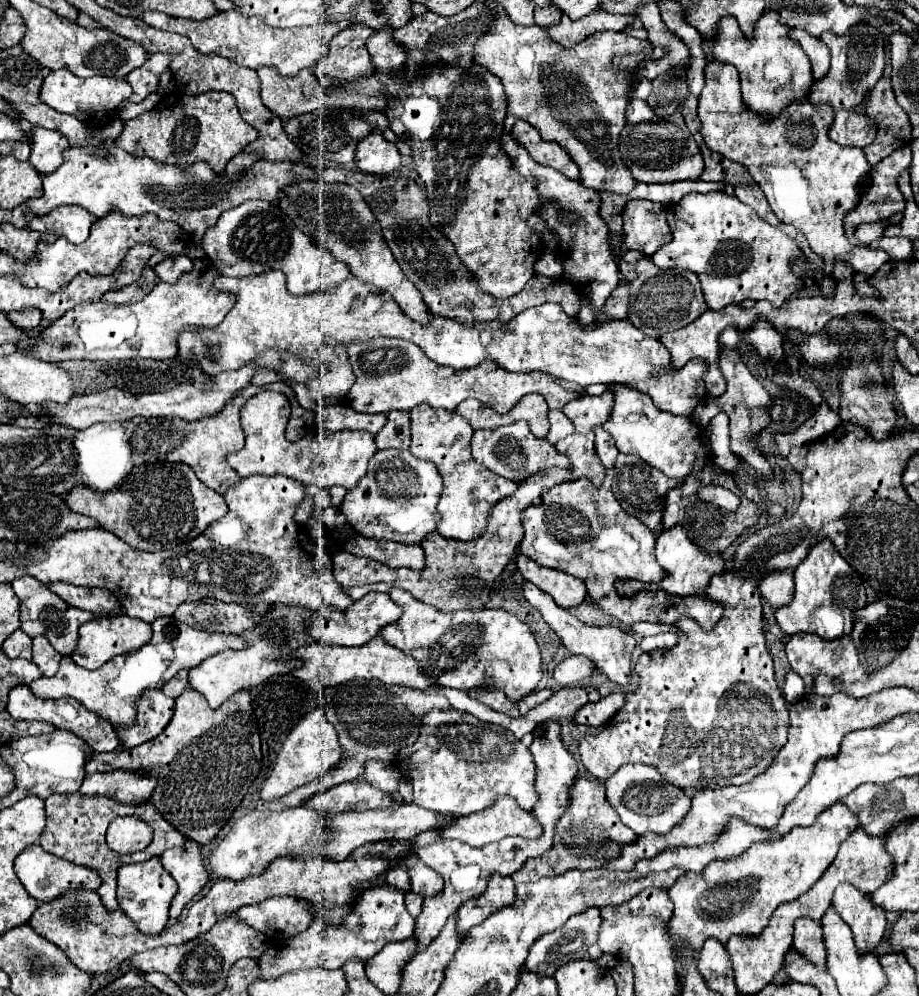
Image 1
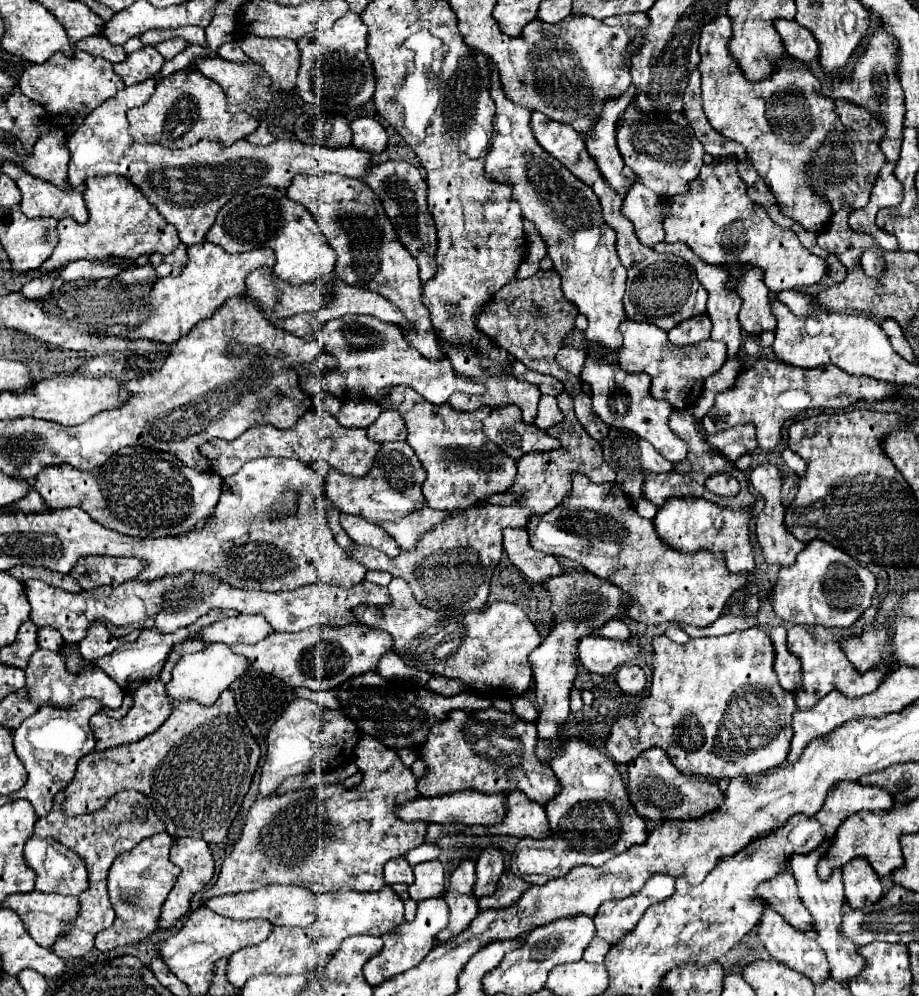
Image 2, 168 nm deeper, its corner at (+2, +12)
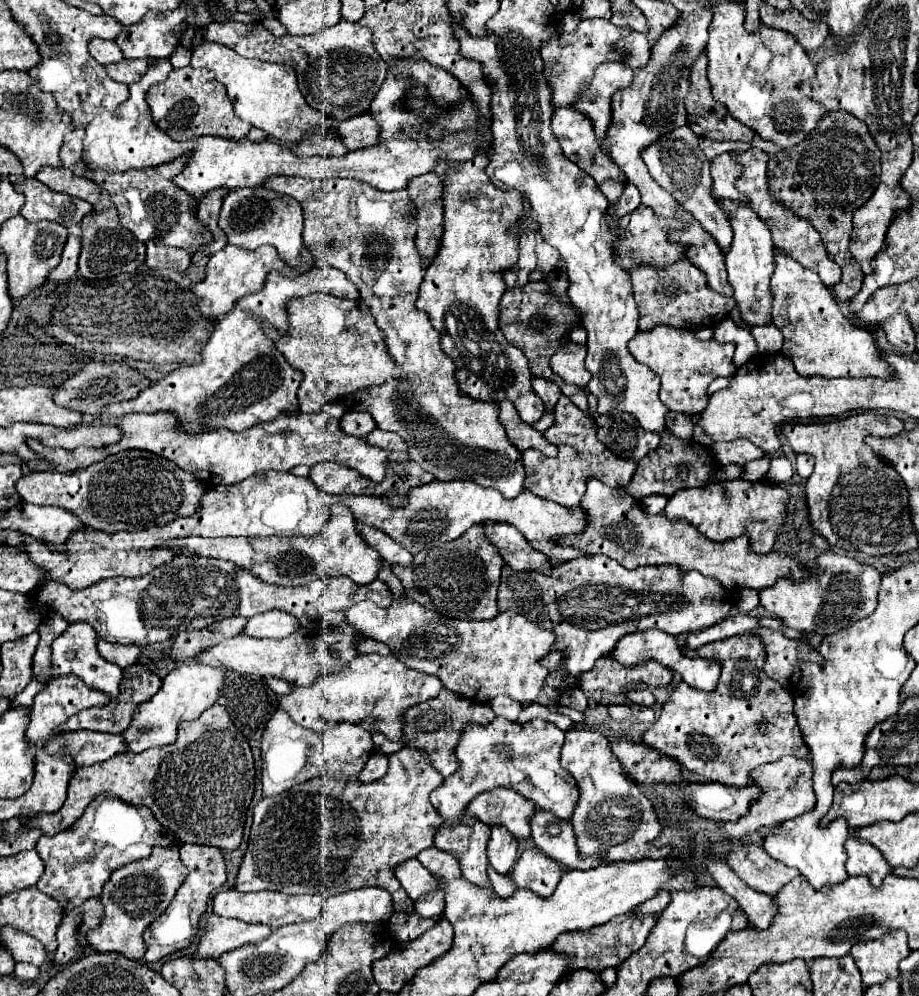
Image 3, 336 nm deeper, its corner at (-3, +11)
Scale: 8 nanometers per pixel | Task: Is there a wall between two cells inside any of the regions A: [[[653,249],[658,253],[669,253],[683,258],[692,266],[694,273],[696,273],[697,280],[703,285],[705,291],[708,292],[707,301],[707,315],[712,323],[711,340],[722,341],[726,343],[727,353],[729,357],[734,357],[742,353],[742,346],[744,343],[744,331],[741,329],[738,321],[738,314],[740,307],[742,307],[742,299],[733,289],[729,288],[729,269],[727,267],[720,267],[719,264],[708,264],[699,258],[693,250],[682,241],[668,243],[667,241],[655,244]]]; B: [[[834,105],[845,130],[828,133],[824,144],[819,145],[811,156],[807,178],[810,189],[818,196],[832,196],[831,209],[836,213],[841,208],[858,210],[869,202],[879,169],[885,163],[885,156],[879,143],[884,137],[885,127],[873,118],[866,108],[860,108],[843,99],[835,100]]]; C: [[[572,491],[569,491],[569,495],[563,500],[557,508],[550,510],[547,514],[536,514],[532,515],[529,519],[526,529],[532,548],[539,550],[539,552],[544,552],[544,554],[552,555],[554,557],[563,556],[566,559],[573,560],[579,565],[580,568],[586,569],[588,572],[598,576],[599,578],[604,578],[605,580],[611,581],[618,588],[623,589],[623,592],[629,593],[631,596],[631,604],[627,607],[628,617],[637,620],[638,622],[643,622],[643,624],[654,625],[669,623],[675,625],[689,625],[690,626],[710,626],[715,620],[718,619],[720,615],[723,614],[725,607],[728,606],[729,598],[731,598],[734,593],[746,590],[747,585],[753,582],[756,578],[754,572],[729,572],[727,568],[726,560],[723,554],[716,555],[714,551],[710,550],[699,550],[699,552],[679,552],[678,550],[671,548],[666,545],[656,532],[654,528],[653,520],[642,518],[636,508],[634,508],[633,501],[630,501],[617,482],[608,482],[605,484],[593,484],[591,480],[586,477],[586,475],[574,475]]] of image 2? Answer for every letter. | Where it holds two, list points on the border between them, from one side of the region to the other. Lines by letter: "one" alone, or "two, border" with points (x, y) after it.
A: one
B: one
C: one

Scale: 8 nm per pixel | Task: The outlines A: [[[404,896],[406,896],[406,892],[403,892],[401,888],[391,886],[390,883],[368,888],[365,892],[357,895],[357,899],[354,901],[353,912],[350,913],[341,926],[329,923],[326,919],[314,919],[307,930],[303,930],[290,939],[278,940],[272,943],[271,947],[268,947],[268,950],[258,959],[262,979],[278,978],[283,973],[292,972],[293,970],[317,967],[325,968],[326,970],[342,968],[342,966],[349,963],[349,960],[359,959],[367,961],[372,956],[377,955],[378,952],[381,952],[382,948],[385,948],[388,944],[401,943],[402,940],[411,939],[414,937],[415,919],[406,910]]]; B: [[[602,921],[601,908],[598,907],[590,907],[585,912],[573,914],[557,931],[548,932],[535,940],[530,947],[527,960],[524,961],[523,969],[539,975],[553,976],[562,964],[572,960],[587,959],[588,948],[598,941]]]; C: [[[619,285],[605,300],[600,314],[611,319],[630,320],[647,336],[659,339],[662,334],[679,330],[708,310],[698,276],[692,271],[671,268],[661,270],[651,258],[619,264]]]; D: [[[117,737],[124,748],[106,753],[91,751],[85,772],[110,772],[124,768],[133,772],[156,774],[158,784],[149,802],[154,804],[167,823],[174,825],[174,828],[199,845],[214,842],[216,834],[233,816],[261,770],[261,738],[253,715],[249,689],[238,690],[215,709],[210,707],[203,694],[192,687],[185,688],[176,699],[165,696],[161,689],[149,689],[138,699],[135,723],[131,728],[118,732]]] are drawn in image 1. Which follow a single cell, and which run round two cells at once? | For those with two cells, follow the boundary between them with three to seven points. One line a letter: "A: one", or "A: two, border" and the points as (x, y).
A: one
B: one
C: two, border (620, 277), (624, 278), (629, 284), (630, 297), (627, 319)
D: two, border (175, 699), (174, 709), (169, 722), (159, 734), (134, 747), (124, 748)

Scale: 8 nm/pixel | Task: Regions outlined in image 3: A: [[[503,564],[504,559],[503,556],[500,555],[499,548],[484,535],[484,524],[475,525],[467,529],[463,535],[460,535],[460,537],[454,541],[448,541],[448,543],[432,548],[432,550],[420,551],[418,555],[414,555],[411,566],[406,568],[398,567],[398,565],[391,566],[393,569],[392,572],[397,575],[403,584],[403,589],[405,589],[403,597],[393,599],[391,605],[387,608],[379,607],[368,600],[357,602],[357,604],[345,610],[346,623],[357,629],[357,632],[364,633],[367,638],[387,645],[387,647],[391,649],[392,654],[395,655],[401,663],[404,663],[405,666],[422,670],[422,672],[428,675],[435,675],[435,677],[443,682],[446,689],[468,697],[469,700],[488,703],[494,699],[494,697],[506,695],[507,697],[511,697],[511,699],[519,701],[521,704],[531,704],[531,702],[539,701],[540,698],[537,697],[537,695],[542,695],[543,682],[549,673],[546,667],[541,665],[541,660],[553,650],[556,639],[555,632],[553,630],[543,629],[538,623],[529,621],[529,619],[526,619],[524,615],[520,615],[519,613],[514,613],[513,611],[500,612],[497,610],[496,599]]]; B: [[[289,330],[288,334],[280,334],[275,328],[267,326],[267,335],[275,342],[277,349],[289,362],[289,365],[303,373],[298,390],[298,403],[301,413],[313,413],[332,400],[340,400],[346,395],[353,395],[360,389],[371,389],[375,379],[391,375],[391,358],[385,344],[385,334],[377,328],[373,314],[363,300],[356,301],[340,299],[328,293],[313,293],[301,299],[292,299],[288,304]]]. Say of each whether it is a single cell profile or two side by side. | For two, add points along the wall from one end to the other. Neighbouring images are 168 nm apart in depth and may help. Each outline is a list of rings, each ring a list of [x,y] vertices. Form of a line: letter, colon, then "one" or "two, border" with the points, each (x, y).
A: two, border (405, 594), (426, 608), (454, 618), (485, 620), (492, 618), (500, 612)
B: one

